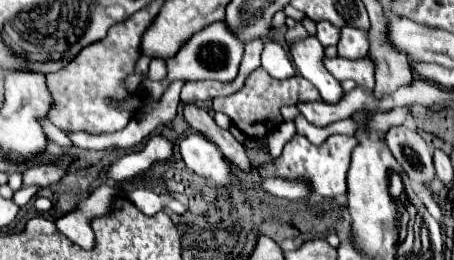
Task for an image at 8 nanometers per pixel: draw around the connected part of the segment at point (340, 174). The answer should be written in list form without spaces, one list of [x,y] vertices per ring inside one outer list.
[[[294,136],[284,146],[284,156],[290,158],[290,180],[308,178],[312,192],[322,198],[342,198],[346,194],[346,172],[350,168],[352,148],[358,144],[354,136],[330,136],[324,144],[314,146],[304,136]]]

